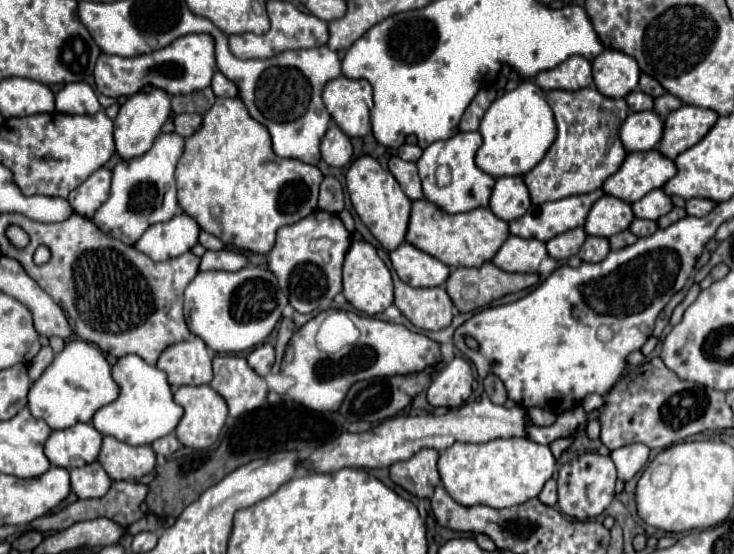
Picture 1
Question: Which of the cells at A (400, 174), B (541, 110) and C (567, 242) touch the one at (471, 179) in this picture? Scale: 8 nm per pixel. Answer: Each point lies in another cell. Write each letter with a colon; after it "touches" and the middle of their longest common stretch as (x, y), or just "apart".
A: touches (420, 179)
B: touches (475, 156)
C: apart

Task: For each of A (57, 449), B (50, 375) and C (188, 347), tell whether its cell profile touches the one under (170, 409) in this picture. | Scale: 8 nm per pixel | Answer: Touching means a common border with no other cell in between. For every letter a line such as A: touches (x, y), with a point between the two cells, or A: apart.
A: touches (96, 429)
B: touches (114, 399)
C: touches (166, 376)

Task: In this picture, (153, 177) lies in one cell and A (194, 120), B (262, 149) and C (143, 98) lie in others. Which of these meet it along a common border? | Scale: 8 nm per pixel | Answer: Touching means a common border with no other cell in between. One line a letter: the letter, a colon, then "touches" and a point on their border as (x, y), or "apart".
A: touches (179, 134)
B: touches (175, 178)
C: touches (143, 152)

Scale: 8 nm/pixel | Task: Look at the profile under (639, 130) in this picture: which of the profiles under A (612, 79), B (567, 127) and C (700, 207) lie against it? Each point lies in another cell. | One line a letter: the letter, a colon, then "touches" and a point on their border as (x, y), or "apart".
A: apart
B: touches (619, 134)
C: apart

